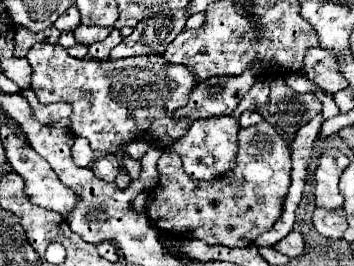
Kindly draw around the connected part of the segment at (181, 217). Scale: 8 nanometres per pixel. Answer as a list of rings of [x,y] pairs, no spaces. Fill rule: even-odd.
[[[259,122],[239,132],[235,170],[211,180],[201,182],[183,172],[181,160],[175,152],[167,150],[157,162],[159,182],[149,192],[147,216],[151,224],[169,236],[203,240],[205,244],[221,244],[229,248],[245,248],[257,236],[273,228],[283,214],[287,190],[291,186],[291,152],[285,140],[269,122]]]

